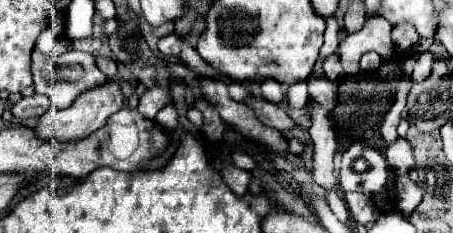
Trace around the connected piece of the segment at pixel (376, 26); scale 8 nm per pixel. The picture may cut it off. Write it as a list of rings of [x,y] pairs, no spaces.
[[[369,17],[361,31],[345,35],[337,53],[347,76],[356,76],[360,72],[358,65],[363,53],[375,51],[387,55],[393,49],[391,29],[393,27],[383,17]]]

